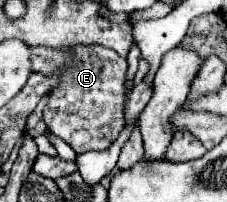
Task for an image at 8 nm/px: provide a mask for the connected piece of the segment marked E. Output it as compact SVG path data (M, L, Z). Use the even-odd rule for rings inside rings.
M35 47L33 51L37 71L57 71L65 67L61 83L51 91L43 111L47 129L71 145L75 153L109 149L125 125L123 101L127 61L107 47L75 47L69 51Z

